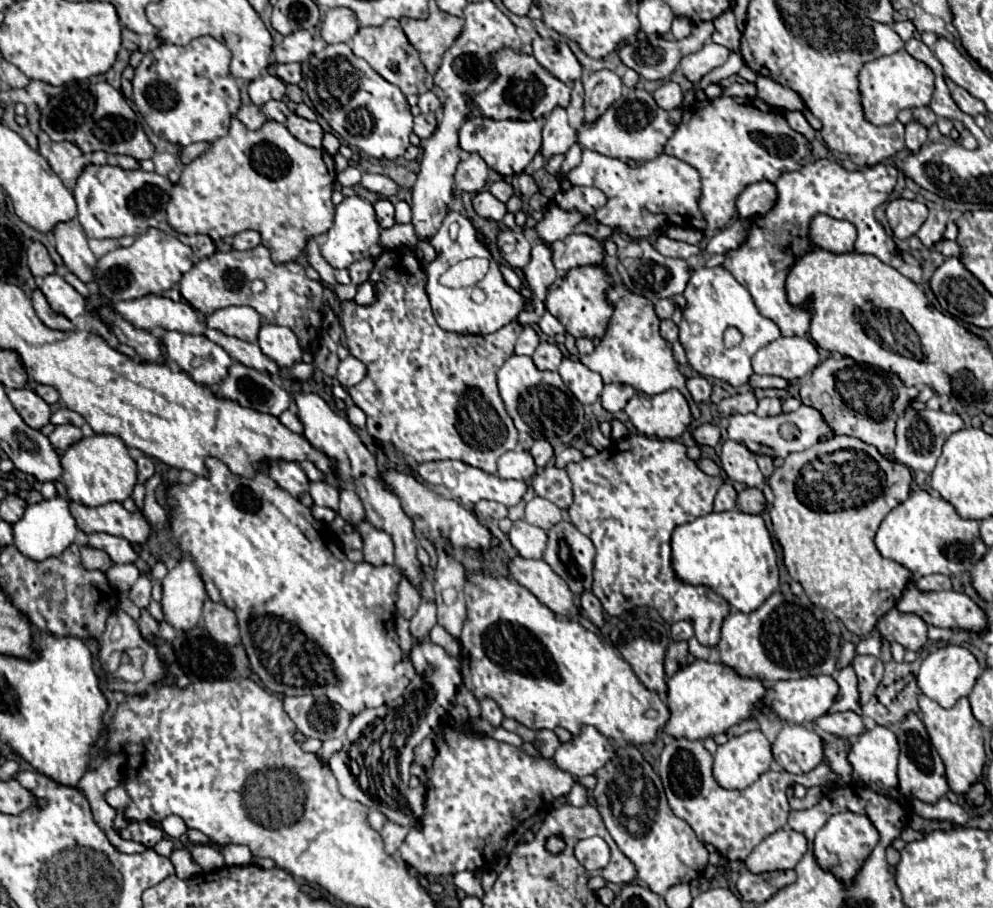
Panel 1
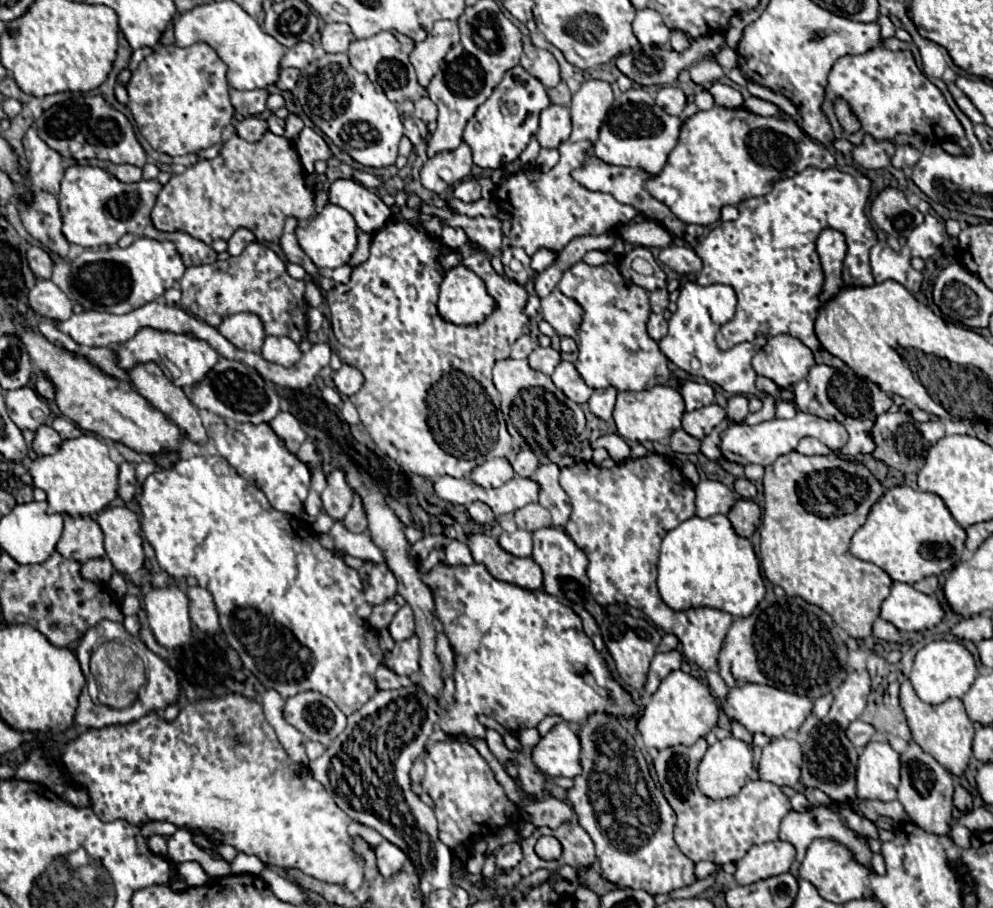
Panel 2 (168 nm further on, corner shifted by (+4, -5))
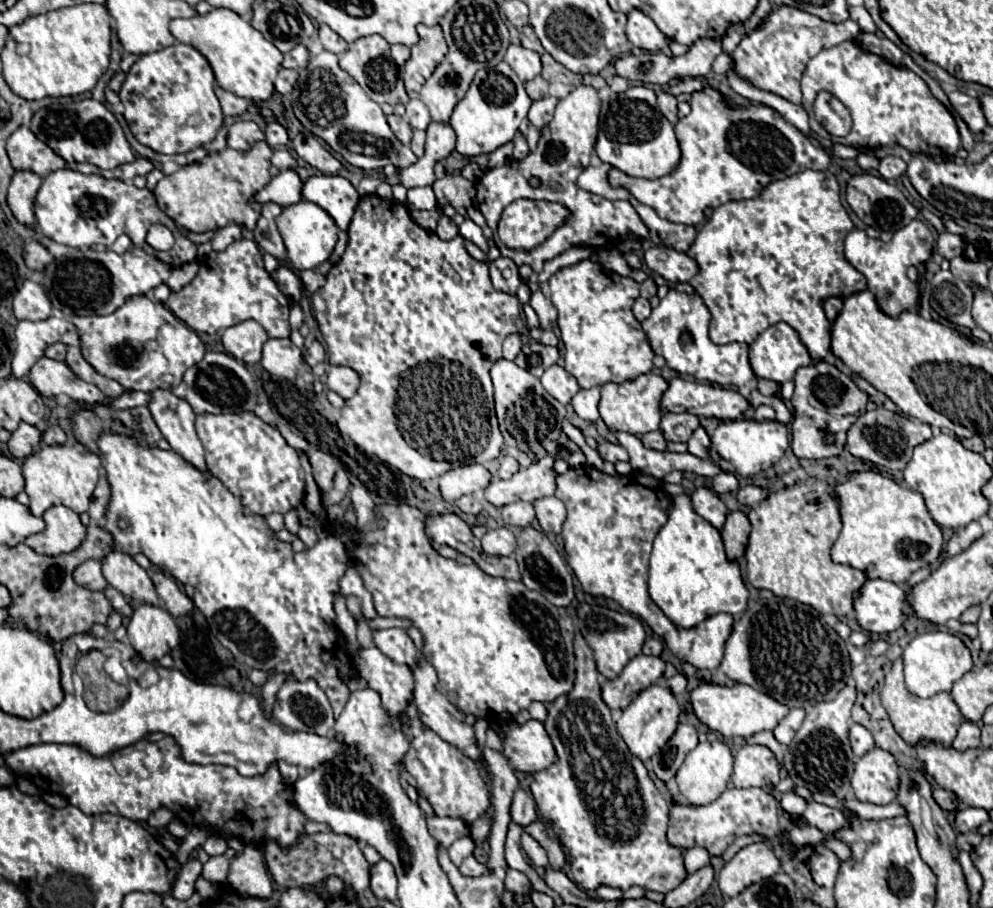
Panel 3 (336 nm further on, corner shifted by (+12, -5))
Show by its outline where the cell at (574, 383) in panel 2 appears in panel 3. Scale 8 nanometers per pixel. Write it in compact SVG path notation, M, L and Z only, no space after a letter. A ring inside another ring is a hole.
M558 364L550 366L550 368L542 374L540 382L542 382L544 390L546 390L550 396L554 396L560 404L568 404L568 402L572 400L572 396L580 390L576 378L572 378L572 376L570 376L562 366L558 366Z

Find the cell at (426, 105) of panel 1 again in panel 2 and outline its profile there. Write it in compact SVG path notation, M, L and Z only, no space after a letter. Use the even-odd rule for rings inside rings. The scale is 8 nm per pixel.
M420 98L416 102L416 110L414 110L414 116L424 120L424 122L432 122L436 118L436 106L430 98Z

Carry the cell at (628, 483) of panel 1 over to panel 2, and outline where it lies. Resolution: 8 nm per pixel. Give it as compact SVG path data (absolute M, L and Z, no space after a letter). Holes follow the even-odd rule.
M648 452L642 458L622 460L614 468L598 468L592 462L576 462L574 466L560 470L560 486L570 496L570 504L572 504L572 516L566 524L566 532L586 552L590 562L586 574L590 578L592 598L602 606L630 604L634 608L644 610L644 614L648 614L656 626L660 626L664 632L672 632L678 636L682 644L682 652L690 662L698 664L702 670L716 670L718 652L722 648L724 634L732 624L732 616L724 610L708 608L708 606L676 612L664 604L656 586L656 562L658 562L658 550L662 538L680 522L696 516L696 502L694 502L696 490L682 476L680 468L658 452Z

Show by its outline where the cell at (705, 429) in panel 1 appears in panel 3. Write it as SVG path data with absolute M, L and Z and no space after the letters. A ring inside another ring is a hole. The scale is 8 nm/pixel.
M656 430L656 432L648 432L648 434L642 434L640 440L642 440L642 444L644 444L646 448L666 450L666 440L664 440L664 436L662 436L658 430Z

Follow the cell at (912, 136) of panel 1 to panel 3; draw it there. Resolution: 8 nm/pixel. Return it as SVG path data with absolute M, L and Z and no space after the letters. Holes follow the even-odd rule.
M886 156L880 160L880 168L878 168L880 176L884 180L892 180L892 178L898 178L906 172L906 162L900 158L900 156Z

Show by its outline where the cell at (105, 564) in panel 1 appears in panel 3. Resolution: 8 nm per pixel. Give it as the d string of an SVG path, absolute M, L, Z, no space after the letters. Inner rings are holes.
M86 560L74 570L74 580L88 590L104 590L108 582L102 576L100 560Z

